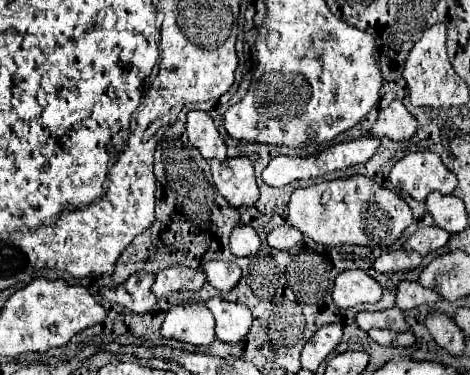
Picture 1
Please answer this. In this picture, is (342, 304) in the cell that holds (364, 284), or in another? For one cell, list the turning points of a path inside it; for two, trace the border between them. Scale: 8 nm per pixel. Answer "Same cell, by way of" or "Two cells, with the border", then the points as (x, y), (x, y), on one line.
Same cell, by way of (355, 295)

